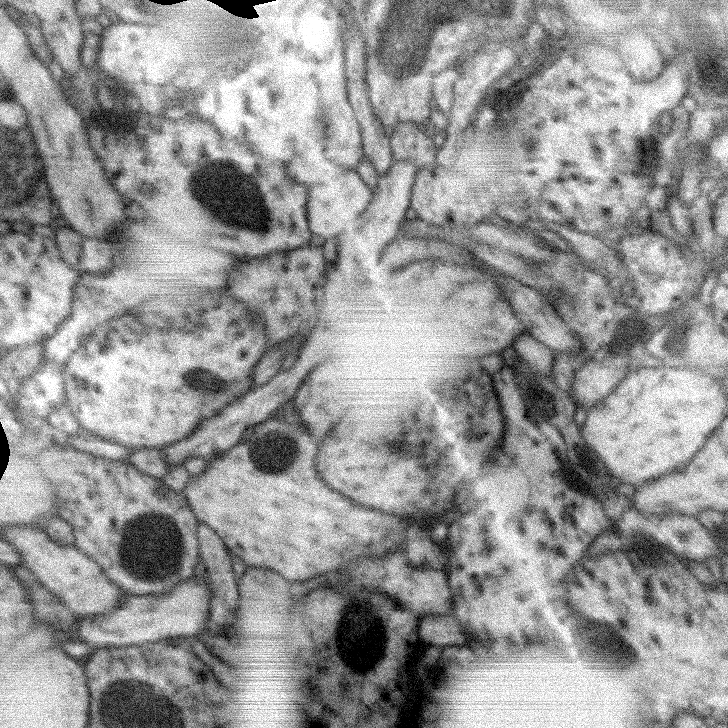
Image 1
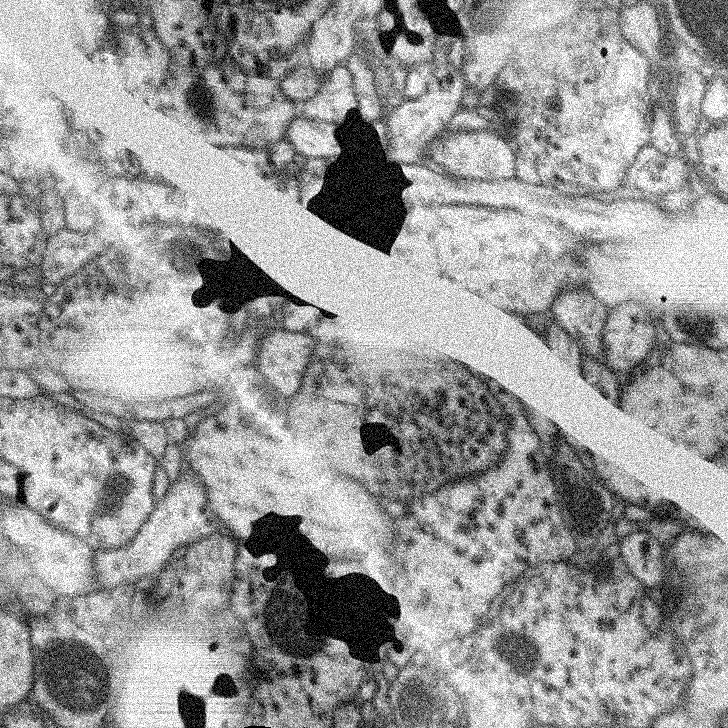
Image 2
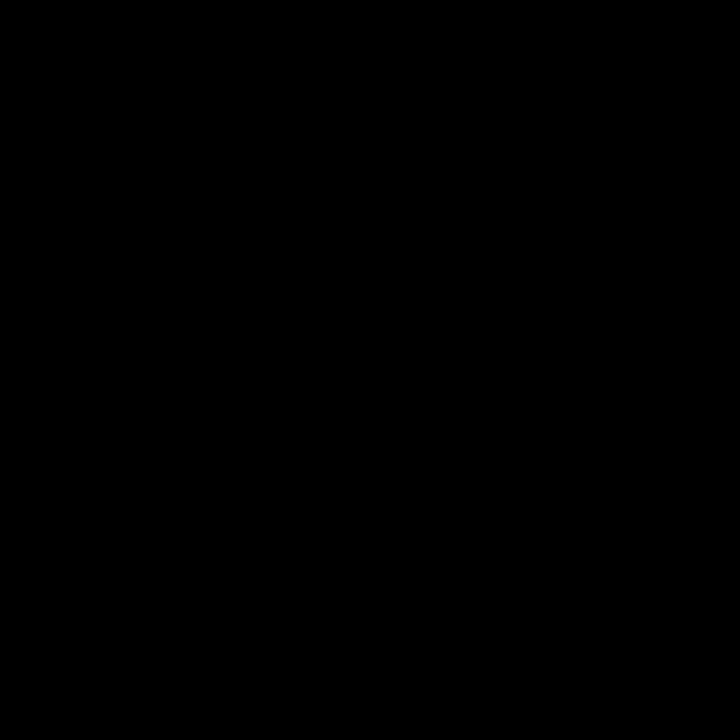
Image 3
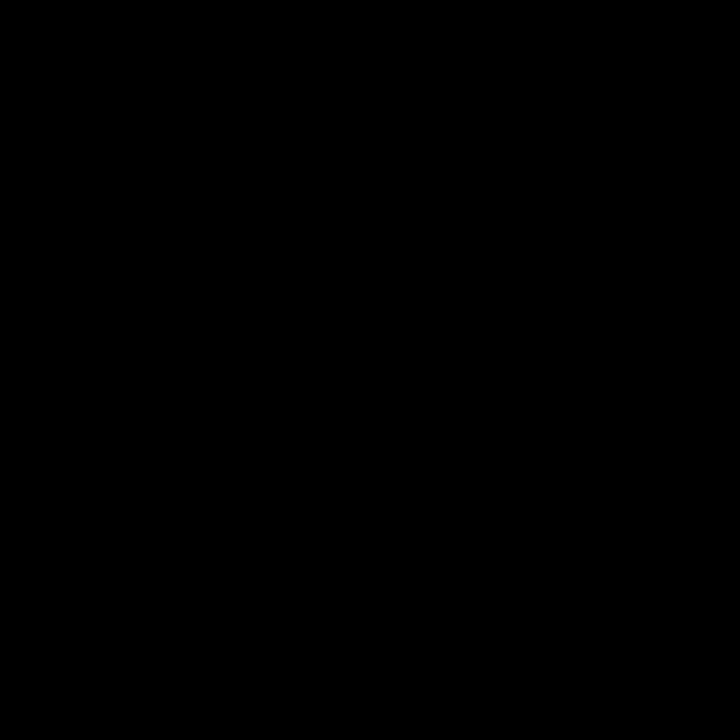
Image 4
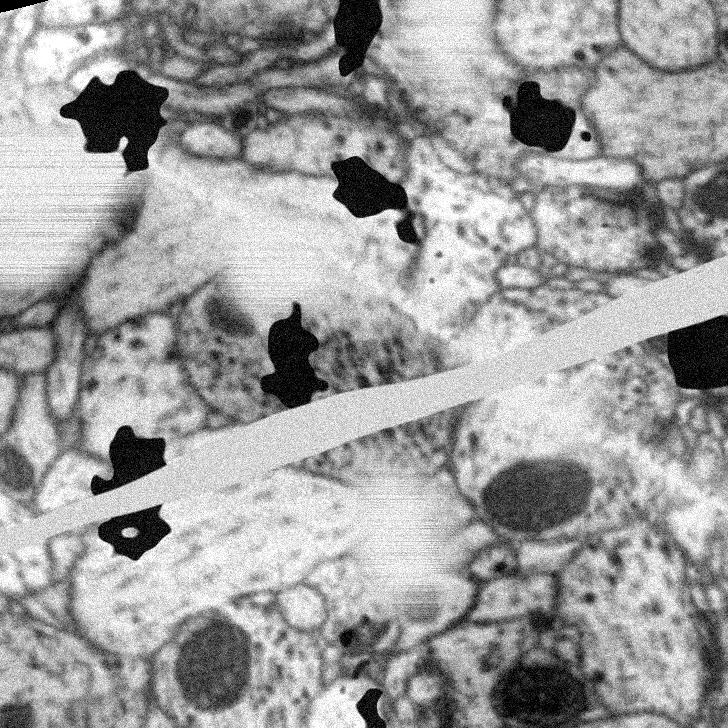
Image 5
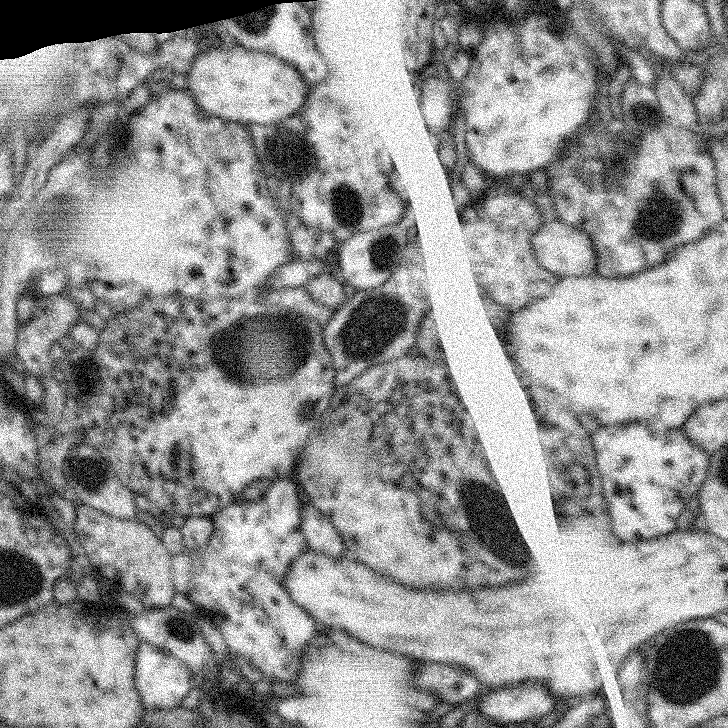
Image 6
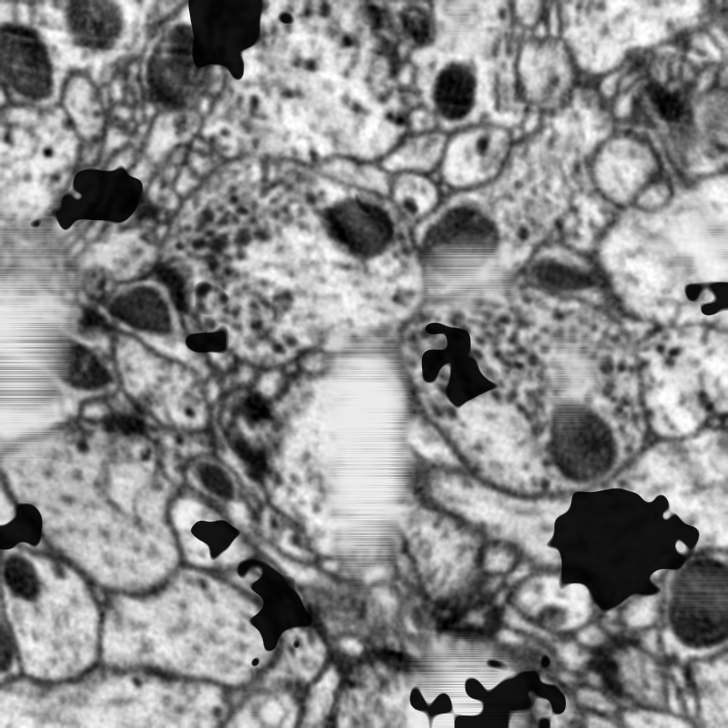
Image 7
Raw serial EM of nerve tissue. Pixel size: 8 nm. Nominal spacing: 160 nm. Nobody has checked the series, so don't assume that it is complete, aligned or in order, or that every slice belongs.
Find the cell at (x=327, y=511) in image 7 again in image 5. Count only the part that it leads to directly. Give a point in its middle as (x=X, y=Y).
(x=452, y=276)

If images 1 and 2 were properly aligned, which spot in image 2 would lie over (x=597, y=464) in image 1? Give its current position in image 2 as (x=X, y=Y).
(x=577, y=479)

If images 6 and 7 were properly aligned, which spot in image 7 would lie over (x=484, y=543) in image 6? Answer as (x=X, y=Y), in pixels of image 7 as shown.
(x=554, y=452)

